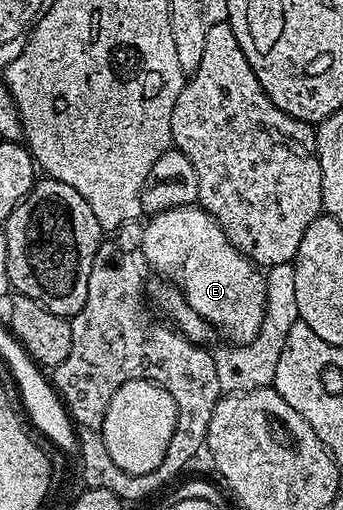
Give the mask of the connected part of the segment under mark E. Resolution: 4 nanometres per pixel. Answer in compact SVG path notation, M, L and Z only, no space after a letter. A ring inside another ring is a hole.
M199 205L179 206L175 209L164 210L158 215L148 216L145 228L141 231L141 251L145 254L144 262L154 267L157 271L162 271L165 275L170 275L172 282L180 287L181 294L184 295L187 305L191 305L191 309L195 309L195 313L199 317L203 317L205 322L218 327L223 334L226 335L226 340L232 341L234 344L250 343L255 337L255 333L259 333L259 325L263 325L263 317L265 316L265 275L262 268L258 267L256 263L252 263L242 251L235 249L235 245L231 245L231 241L227 241L227 237L223 233L220 225L203 210Z

